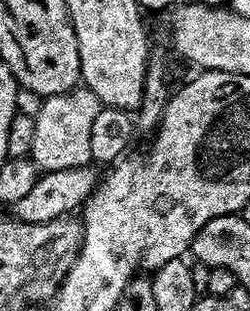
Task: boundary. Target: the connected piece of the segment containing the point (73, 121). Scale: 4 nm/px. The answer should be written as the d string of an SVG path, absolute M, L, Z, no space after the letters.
M76 87L61 95L44 97L33 127L33 147L29 154L36 170L69 171L69 167L81 167L92 164L89 151L89 134L93 127L93 119L97 119L100 109L97 95L85 87Z

